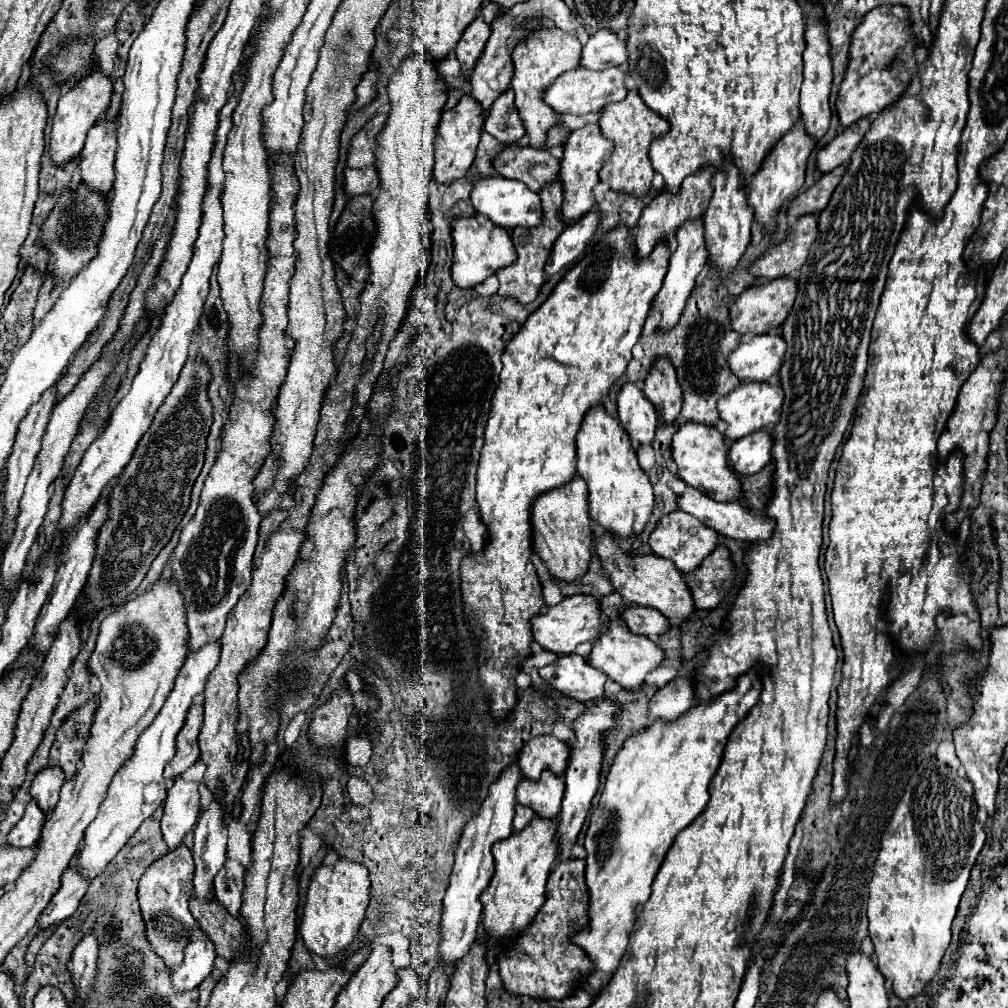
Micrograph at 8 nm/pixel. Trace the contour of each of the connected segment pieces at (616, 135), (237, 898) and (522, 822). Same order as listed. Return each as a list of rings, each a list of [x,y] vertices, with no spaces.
[[[631,88],[623,102],[607,104],[607,108],[603,108],[603,116],[599,120],[599,126],[601,126],[603,136],[615,140],[615,150],[613,150],[611,158],[599,170],[601,182],[609,184],[609,188],[615,192],[627,192],[629,196],[635,196],[635,198],[647,196],[647,192],[651,188],[653,174],[655,174],[651,160],[649,160],[649,146],[653,140],[657,140],[659,136],[665,136],[669,132],[667,120],[657,116],[641,100],[637,88]]]
[[[227,860],[223,870],[215,876],[215,898],[235,918],[241,918],[245,872],[247,868],[241,866],[237,860]]]
[[[519,804],[519,808],[515,808],[515,820],[513,820],[513,828],[519,832],[519,830],[523,830],[533,818],[535,818],[537,814],[531,810],[531,808],[527,808],[527,806],[521,806]]]

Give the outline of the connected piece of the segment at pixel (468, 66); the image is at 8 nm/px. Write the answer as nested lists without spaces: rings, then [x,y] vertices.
[[[477,18],[477,20],[473,20],[473,24],[467,26],[467,30],[463,32],[463,36],[455,48],[455,54],[457,54],[457,60],[461,62],[463,72],[473,70],[489,36],[491,36],[491,28],[487,22],[483,22],[483,18]]]

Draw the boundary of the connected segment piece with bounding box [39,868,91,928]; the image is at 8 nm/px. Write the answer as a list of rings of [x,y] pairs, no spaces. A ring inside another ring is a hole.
[[[67,868],[67,872],[63,872],[61,888],[55,892],[51,902],[39,916],[39,926],[49,928],[51,924],[63,922],[65,918],[69,918],[77,910],[79,900],[85,896],[89,886],[91,886],[91,880],[83,880],[83,876],[75,872],[75,868]]]

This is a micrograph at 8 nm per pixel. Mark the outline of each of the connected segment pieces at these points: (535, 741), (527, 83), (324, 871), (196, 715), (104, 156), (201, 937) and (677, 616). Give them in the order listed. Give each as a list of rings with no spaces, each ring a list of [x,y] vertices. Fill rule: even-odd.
[[[535,736],[519,752],[519,766],[525,778],[539,780],[543,770],[563,774],[567,770],[571,748],[555,736]]]
[[[547,20],[541,24],[539,32],[529,34],[521,44],[515,46],[515,50],[513,50],[515,74],[511,80],[511,88],[515,90],[515,106],[525,124],[529,146],[543,150],[547,144],[547,132],[555,124],[563,124],[559,120],[559,114],[543,102],[543,92],[563,72],[579,66],[579,54],[581,54],[581,42],[577,40],[577,36],[561,32],[559,28],[551,28],[551,22],[547,22]]]
[[[337,860],[333,866],[321,866],[313,874],[299,928],[303,942],[311,952],[323,958],[337,958],[349,948],[365,920],[365,912],[371,900],[369,886],[367,868],[349,860]]]
[[[195,704],[189,708],[185,726],[177,736],[177,754],[171,760],[171,764],[167,764],[167,768],[165,768],[167,780],[177,778],[179,774],[183,774],[187,768],[191,768],[199,760],[201,750],[197,746],[199,744],[197,736],[201,732],[201,726],[203,726],[203,706]]]
[[[99,118],[87,134],[85,148],[81,152],[81,178],[83,182],[97,192],[109,194],[115,176],[115,128],[117,120]]]
[[[195,926],[185,948],[185,960],[173,972],[173,986],[177,990],[197,988],[213,972],[215,956],[213,940],[207,936],[207,932],[203,932],[203,928]]]
[[[591,522],[593,532],[599,532],[599,540],[595,542],[597,554],[603,560],[603,568],[607,572],[607,576],[611,578],[611,584],[615,586],[615,590],[629,602],[635,606],[647,606],[647,608],[655,608],[661,614],[665,614],[671,622],[683,622],[689,620],[697,608],[695,608],[695,600],[691,596],[691,590],[687,588],[687,582],[683,580],[683,574],[675,568],[675,564],[671,564],[671,560],[663,560],[655,554],[649,556],[629,556],[623,554],[617,546],[615,546],[615,538],[605,532],[603,528],[599,528],[595,522]]]

